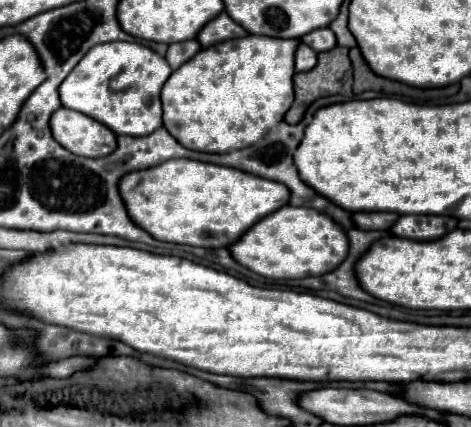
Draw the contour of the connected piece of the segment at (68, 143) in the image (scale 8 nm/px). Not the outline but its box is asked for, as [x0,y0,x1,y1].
[50,108,118,158]

